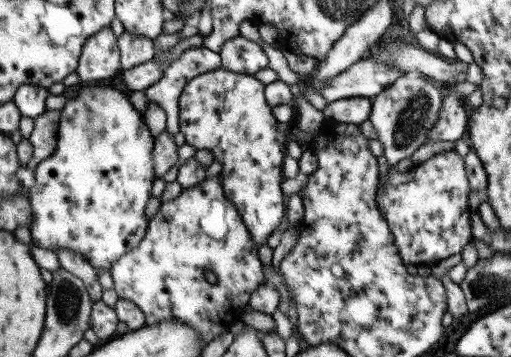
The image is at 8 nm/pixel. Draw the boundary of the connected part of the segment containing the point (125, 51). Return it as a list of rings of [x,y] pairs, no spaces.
[[[123,32],[116,38],[116,44],[120,54],[120,71],[135,68],[154,58],[153,44],[149,38]]]

